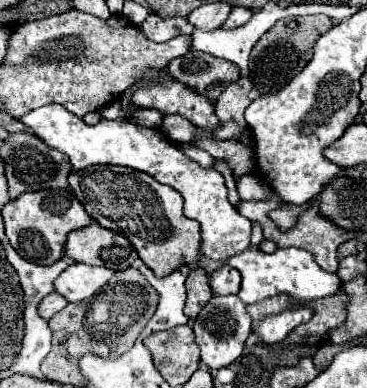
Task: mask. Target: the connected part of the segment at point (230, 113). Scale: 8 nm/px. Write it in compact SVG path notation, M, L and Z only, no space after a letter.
M239 78L237 82L229 84L225 92L215 102L215 114L219 118L219 126L215 130L209 130L211 136L217 140L241 140L243 132L247 128L245 124L245 108L249 106L249 92L253 84L249 78Z

